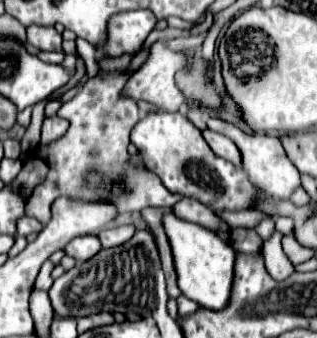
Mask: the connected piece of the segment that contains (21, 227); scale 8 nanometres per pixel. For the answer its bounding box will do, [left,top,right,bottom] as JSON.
[17,216,43,236]

